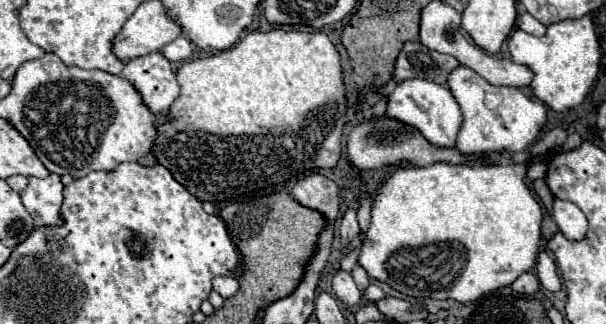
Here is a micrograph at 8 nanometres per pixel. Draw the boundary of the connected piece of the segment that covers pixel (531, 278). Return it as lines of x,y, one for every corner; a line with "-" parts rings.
522,273
514,283
512,289
522,295
532,295
538,291
538,277
534,273

